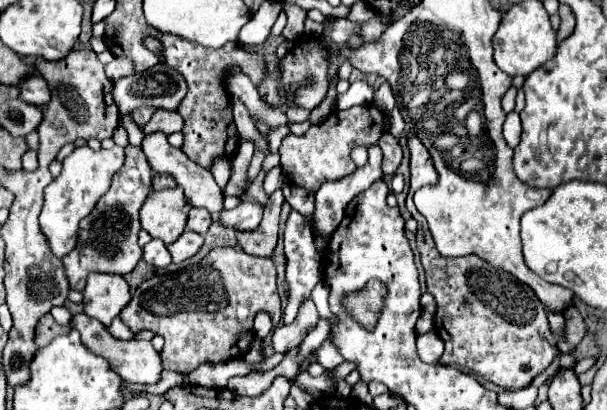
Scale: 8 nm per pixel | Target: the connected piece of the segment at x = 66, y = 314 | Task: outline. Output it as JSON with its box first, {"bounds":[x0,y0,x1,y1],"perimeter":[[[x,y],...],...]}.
{"bounds":[50,306,72,325],"perimeter":[[[56,306],[51,309],[50,313],[54,317],[57,323],[61,325],[70,325],[72,314],[64,306]]]}

